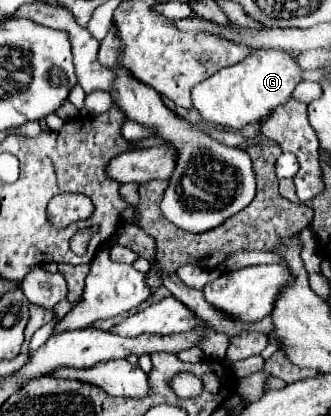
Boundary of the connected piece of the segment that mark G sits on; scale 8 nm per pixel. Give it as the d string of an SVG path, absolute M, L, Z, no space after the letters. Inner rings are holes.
M259 48L253 50L239 64L227 66L215 72L205 82L199 82L199 86L195 86L195 90L191 92L193 106L205 122L239 130L249 122L259 122L277 106L287 102L299 82L301 82L301 66L295 56L291 56L285 50Z

